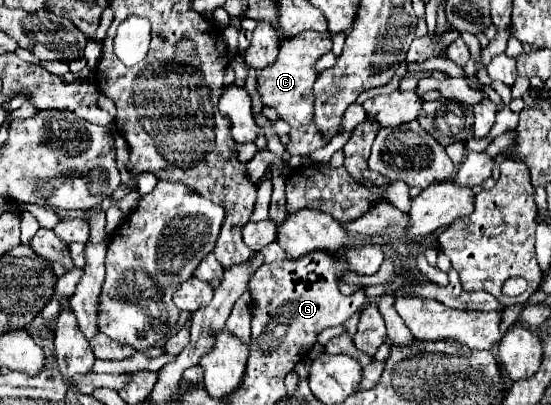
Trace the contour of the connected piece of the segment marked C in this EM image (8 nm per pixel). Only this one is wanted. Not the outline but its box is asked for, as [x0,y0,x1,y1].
[257,33,331,129]

